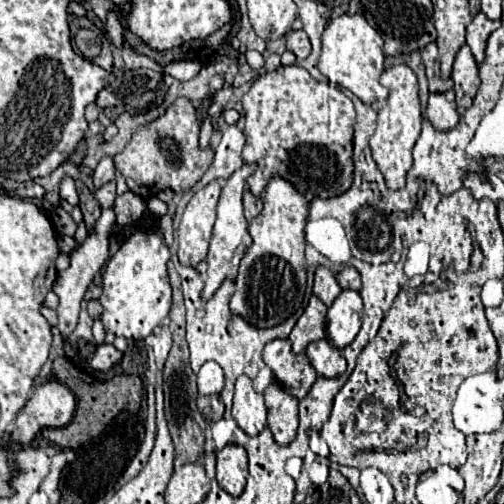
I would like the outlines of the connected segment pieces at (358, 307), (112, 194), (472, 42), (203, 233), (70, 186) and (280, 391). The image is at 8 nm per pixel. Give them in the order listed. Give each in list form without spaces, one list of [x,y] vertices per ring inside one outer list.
[[[346,289],[342,291],[334,303],[328,307],[328,321],[326,321],[326,337],[338,349],[350,345],[360,331],[362,325],[362,297],[358,291]]]
[[[110,181],[110,183],[102,185],[100,189],[96,189],[96,199],[104,209],[112,207],[114,199],[116,199],[116,181]]]
[[[482,11],[468,25],[468,29],[466,29],[466,43],[470,45],[472,55],[474,55],[474,59],[478,63],[482,63],[482,59],[484,59],[484,49],[486,49],[486,41],[490,37],[490,33],[494,29],[498,29],[498,27],[500,27],[500,21],[488,19]]]
[[[214,179],[204,189],[192,195],[178,227],[178,259],[182,265],[196,267],[206,259],[212,227],[216,219],[216,203],[220,197],[220,183]]]
[[[64,175],[60,181],[59,194],[64,201],[68,201],[70,205],[78,205],[78,193],[74,187],[74,179],[70,175]]]
[[[272,381],[264,391],[268,409],[268,429],[274,441],[288,445],[298,429],[298,399],[294,399],[278,381]]]

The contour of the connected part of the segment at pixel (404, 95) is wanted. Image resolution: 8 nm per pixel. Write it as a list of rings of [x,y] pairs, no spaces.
[[[392,65],[384,69],[380,83],[388,87],[390,97],[386,99],[386,107],[378,111],[376,131],[370,137],[370,149],[372,157],[378,163],[378,169],[382,171],[388,189],[402,189],[406,183],[406,173],[412,167],[412,147],[420,135],[422,127],[422,113],[420,113],[420,101],[418,101],[418,79],[416,73],[406,65]]]

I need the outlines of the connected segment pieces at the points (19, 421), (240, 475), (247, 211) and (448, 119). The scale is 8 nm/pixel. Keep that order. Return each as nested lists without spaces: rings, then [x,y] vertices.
[[[58,379],[36,385],[30,393],[28,403],[14,421],[14,429],[10,433],[12,441],[16,445],[30,445],[42,429],[64,427],[70,423],[74,407],[74,393],[64,383],[58,383]]]
[[[226,445],[216,453],[218,485],[230,495],[240,495],[248,477],[248,457],[240,445]]]
[[[250,189],[244,191],[244,215],[248,221],[252,221],[260,213],[260,197],[256,197]]]
[[[450,89],[446,93],[430,93],[426,113],[430,123],[440,131],[448,131],[456,127],[460,117],[458,117],[456,101],[454,101],[454,91]]]

